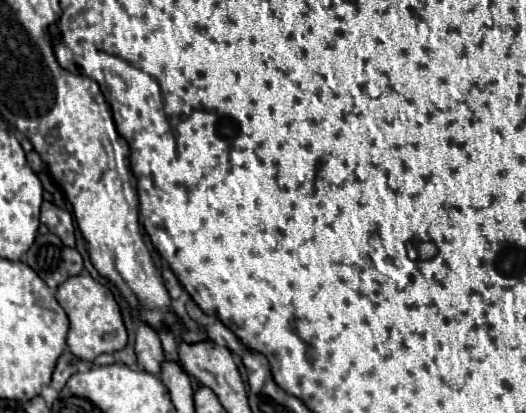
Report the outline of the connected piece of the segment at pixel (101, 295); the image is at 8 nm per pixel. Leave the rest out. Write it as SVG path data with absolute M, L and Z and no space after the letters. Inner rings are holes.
M80 273L80 275L66 279L58 287L56 299L70 319L68 347L78 359L94 361L102 353L114 353L114 351L120 351L126 347L128 333L126 333L122 313L120 313L120 307L114 299L114 295L110 293L108 287L104 287L102 283L92 279L88 273Z

